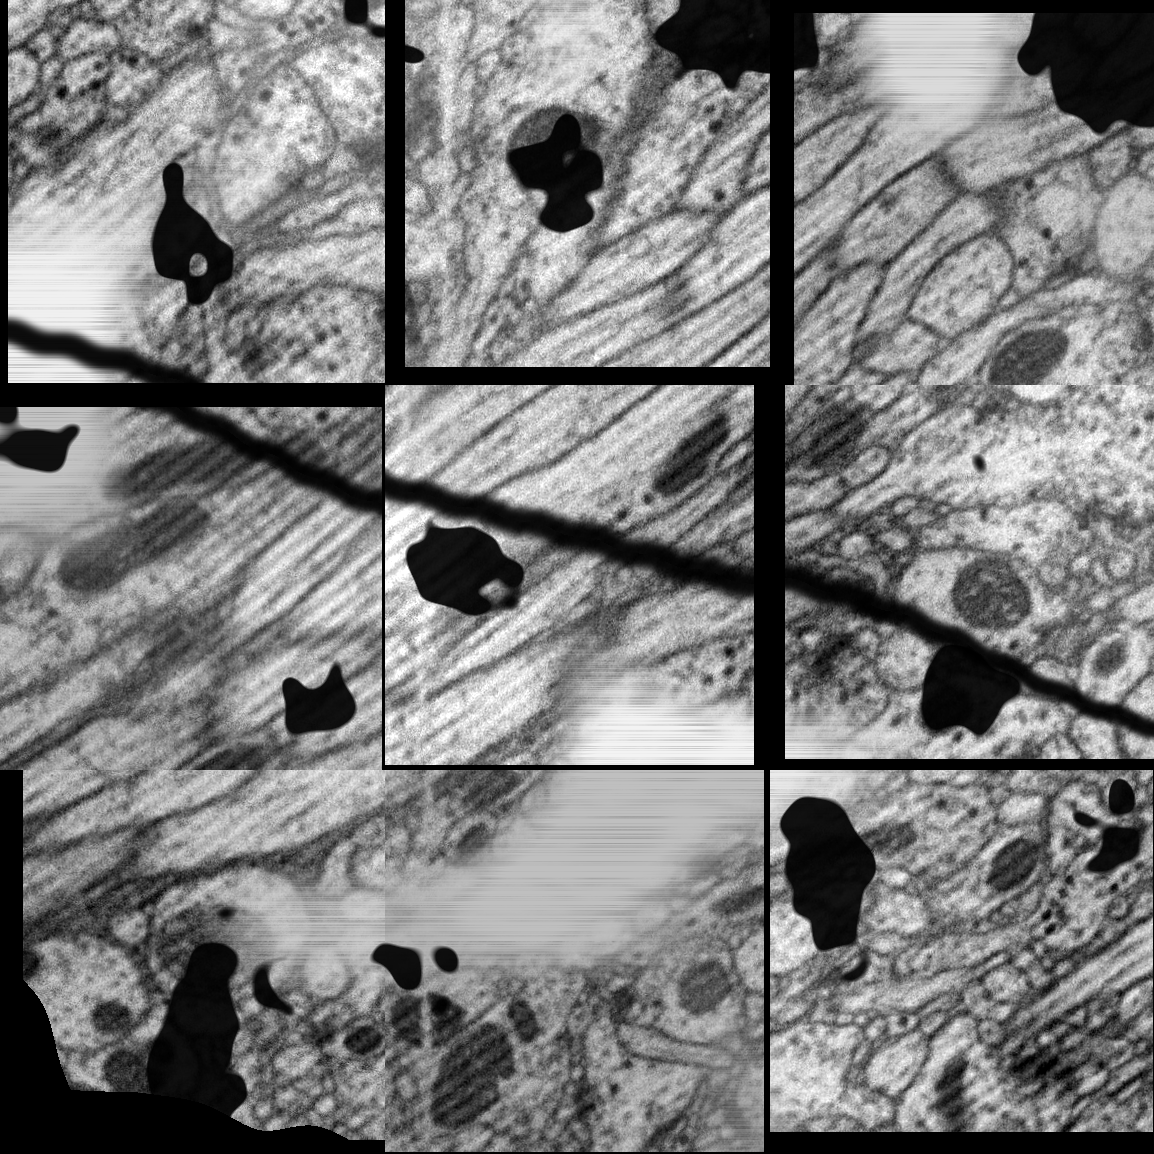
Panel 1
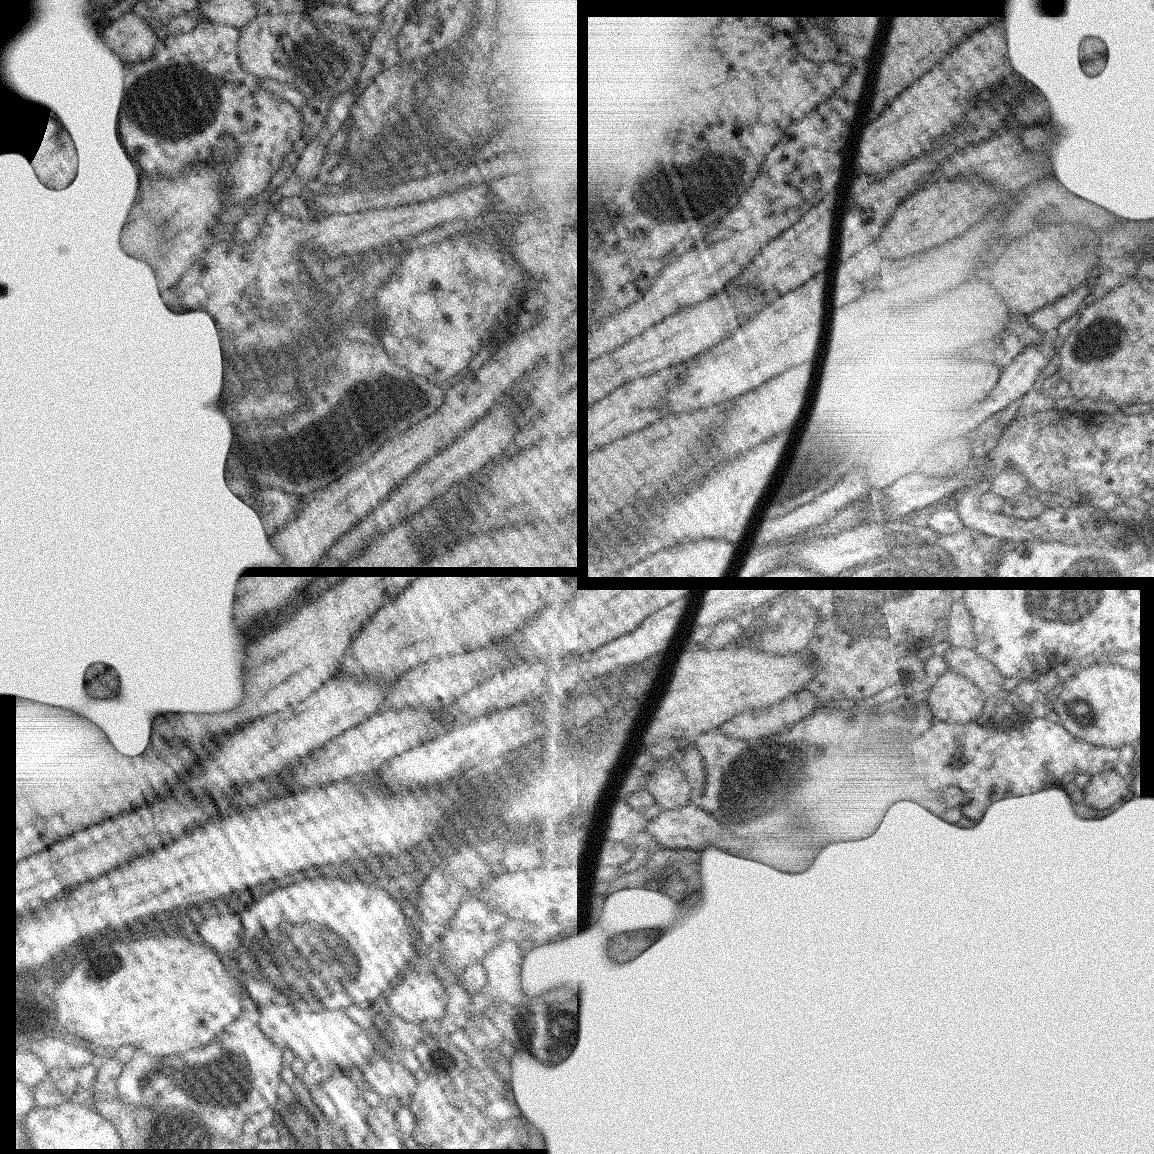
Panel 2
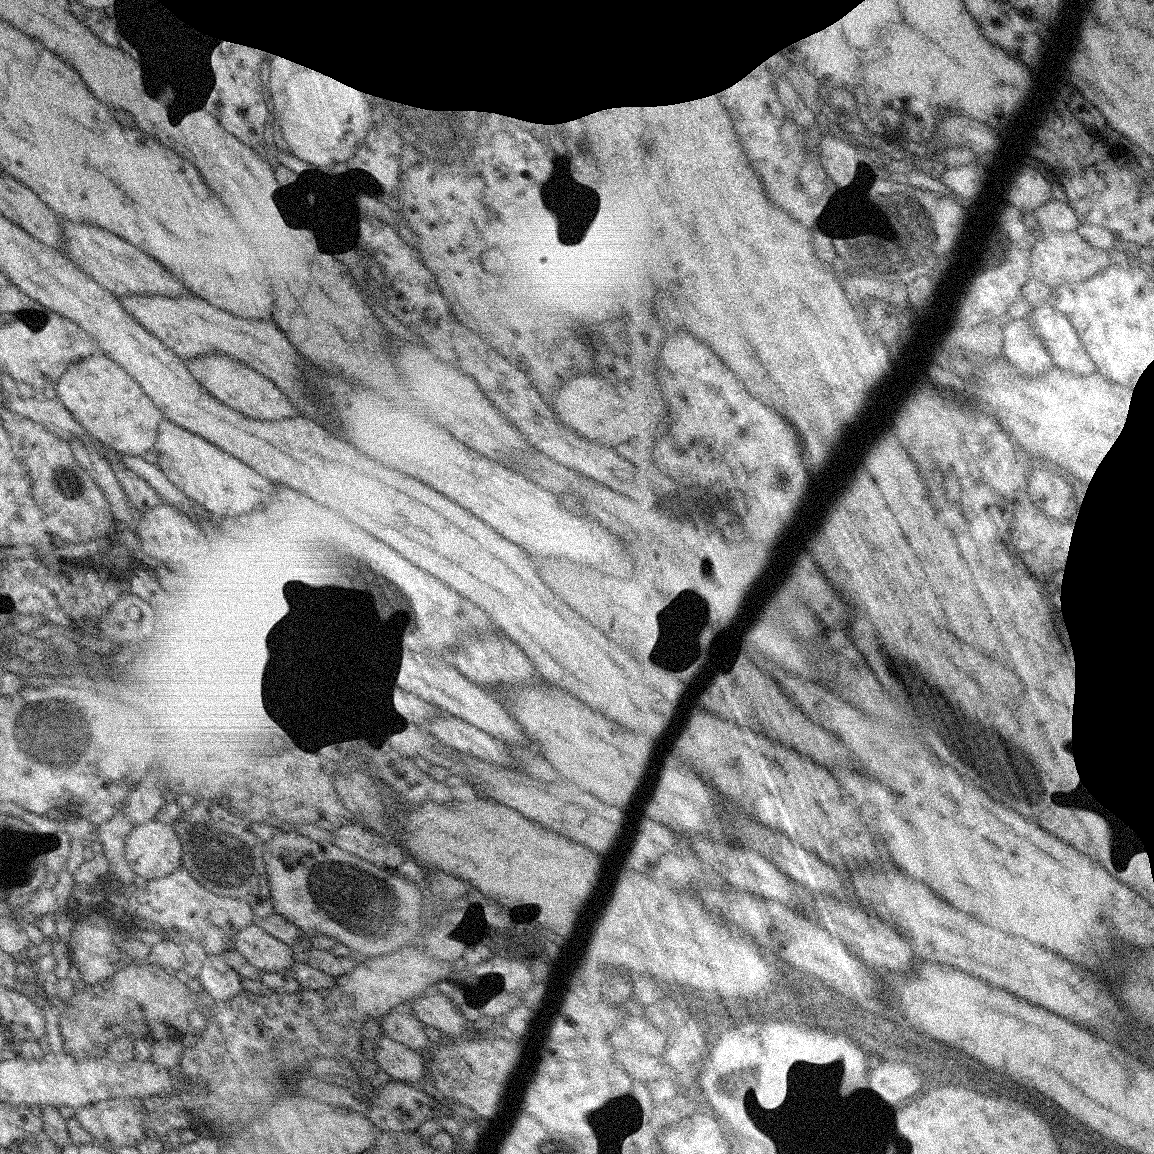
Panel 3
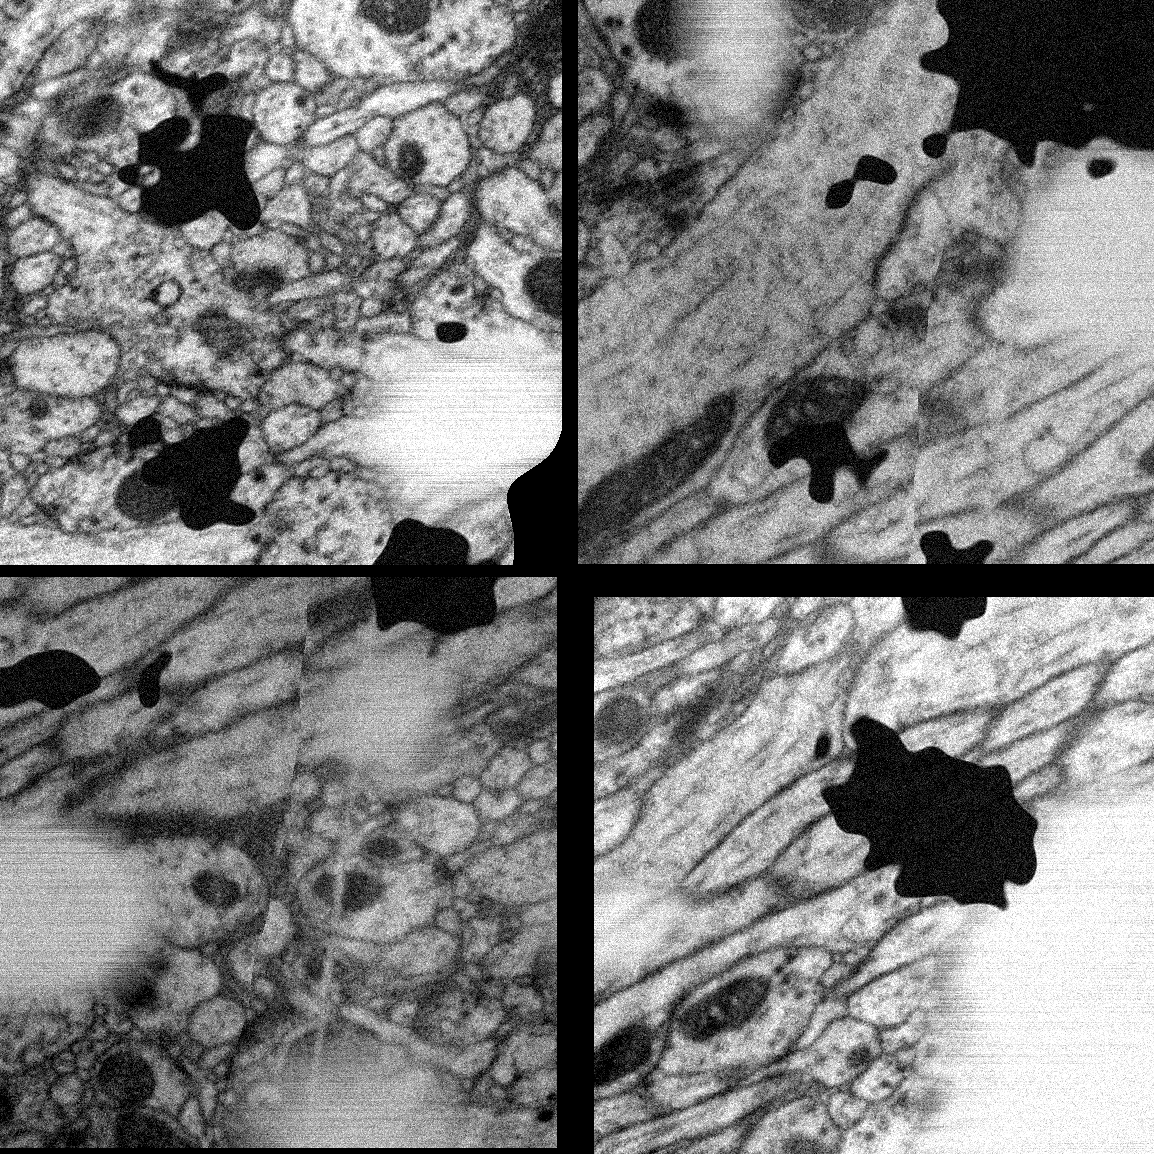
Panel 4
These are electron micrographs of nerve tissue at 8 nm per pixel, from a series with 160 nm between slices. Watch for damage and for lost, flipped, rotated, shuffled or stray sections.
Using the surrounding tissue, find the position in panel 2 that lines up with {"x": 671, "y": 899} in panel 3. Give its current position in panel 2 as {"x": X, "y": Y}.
{"x": 476, "y": 770}

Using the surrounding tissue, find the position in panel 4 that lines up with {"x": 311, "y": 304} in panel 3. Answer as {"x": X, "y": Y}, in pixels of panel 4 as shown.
{"x": 794, "y": 732}

